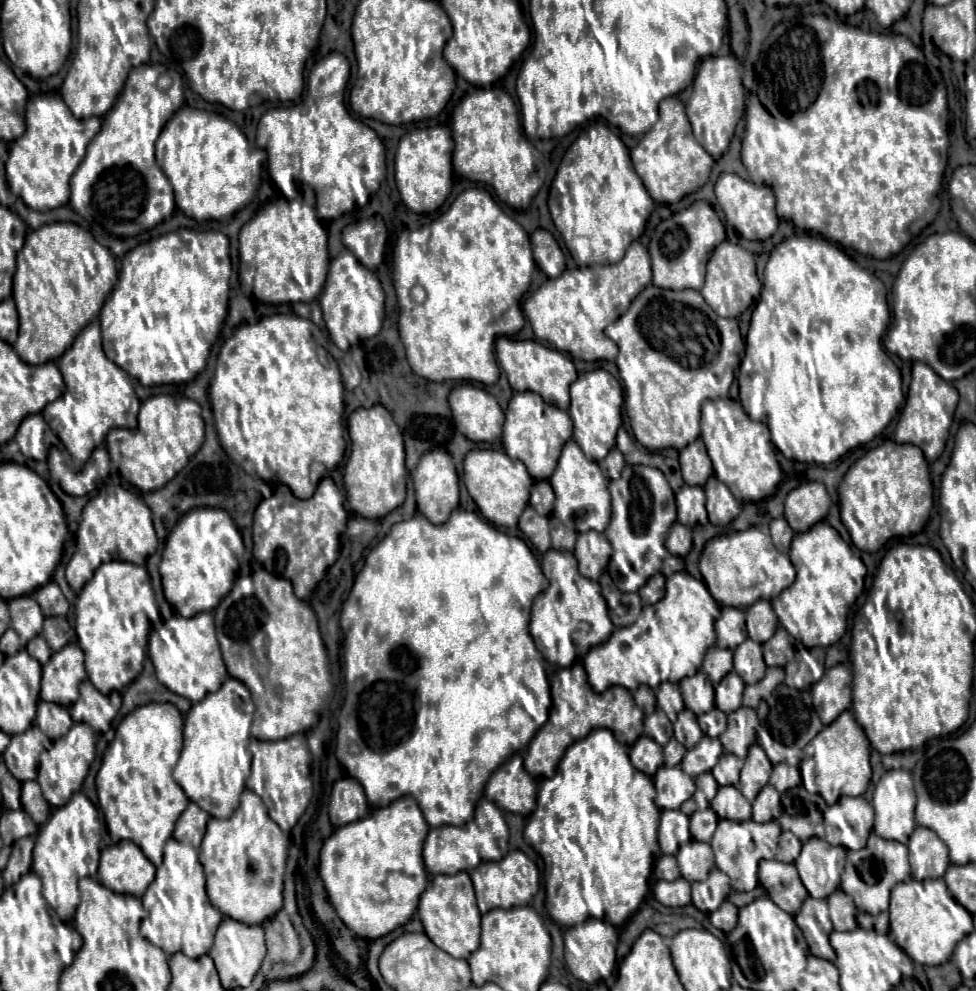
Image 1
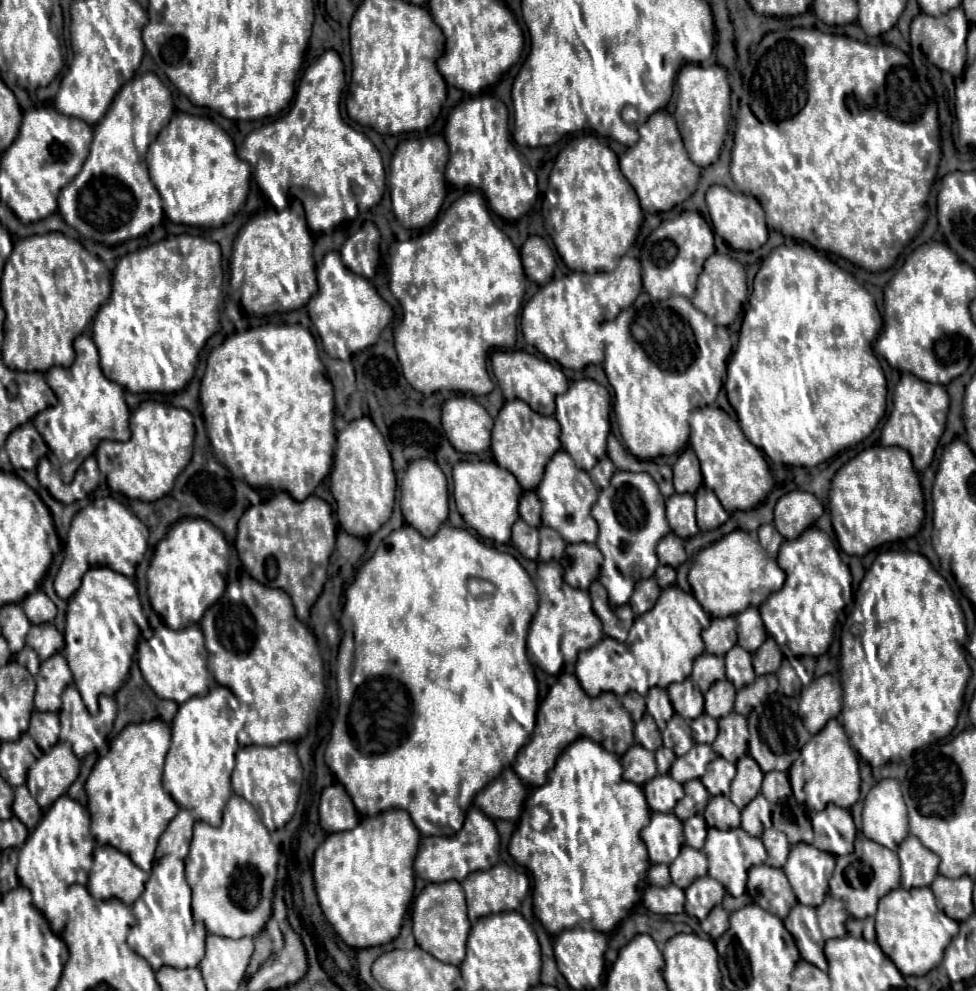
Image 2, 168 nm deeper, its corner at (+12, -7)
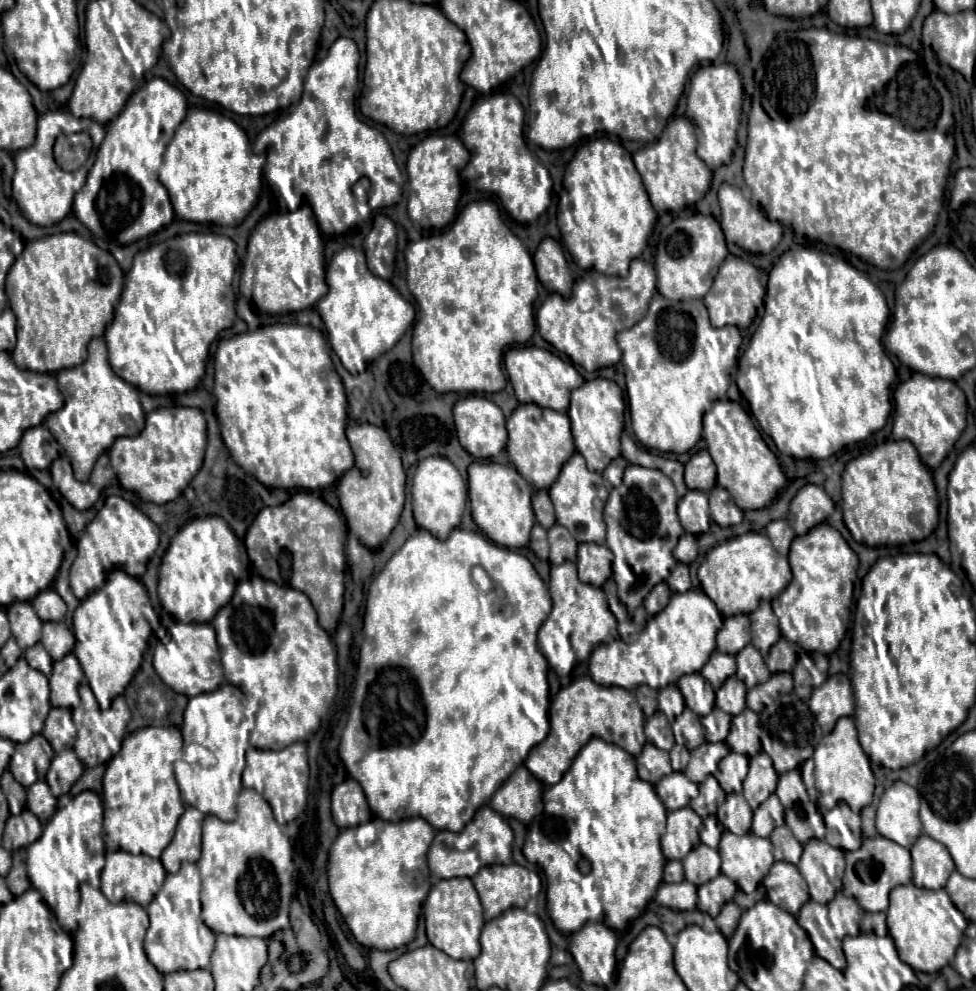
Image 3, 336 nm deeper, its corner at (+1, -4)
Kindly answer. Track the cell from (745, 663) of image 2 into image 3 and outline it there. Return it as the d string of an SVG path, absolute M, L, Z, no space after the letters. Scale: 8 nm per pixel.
M747 644L735 658L737 658L737 674L735 676L741 682L745 682L747 688L753 688L761 682L767 682L767 678L771 676L763 656L751 644Z

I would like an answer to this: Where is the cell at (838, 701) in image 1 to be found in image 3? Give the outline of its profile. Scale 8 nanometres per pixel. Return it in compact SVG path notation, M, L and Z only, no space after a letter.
M845 674L829 676L819 688L813 690L809 700L809 708L817 724L821 726L823 734L829 734L839 718L851 716L853 706L853 688Z

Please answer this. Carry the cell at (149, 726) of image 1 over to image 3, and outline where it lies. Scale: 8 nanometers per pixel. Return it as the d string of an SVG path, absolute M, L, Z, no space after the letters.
M139 728L123 740L121 752L109 760L103 776L105 806L105 846L107 850L125 850L159 858L171 842L177 820L185 810L173 776L173 762L183 756L183 738L179 728Z

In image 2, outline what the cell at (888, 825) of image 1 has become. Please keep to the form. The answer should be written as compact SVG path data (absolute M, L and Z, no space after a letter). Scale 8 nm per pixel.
M896 779L878 781L864 799L862 833L896 851L908 835L908 815L902 791Z

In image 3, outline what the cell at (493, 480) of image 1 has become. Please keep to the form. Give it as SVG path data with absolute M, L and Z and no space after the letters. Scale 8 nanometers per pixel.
M473 462L469 466L469 502L475 524L497 544L507 548L523 548L529 546L531 528L535 524L533 508L531 508L533 486L513 468L505 464L479 464Z

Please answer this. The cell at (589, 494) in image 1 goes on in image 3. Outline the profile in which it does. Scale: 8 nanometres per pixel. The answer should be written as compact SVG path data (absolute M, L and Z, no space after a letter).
M575 452L565 466L561 468L561 474L557 482L549 488L551 502L555 506L557 522L575 536L577 542L595 542L605 544L605 522L603 522L603 508L609 496L609 492L603 486L603 478L597 472L589 472L585 466L585 458Z

